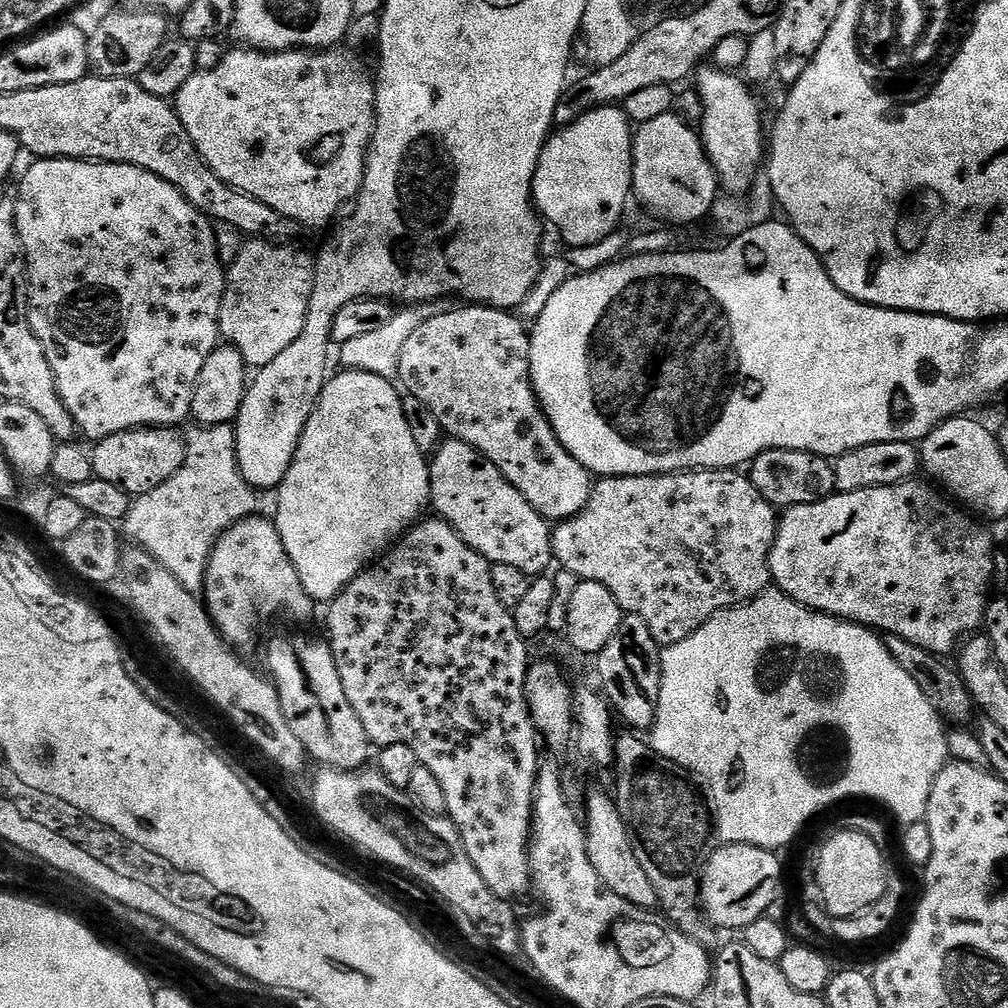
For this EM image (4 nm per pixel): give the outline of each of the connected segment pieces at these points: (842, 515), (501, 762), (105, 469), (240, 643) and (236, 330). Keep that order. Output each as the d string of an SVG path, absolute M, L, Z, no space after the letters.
M905 482L894 486L878 486L870 490L836 492L822 502L787 509L778 520L768 568L772 571L772 584L791 600L797 600L804 608L811 608L814 612L827 612L829 616L837 616L840 620L850 620L853 624L863 624L864 627L880 634L906 638L906 642L914 642L914 646L922 646L922 650L940 658L945 655L943 652L955 653L961 641L973 635L983 625L986 606L990 599L988 587L991 586L992 575L996 572L996 560L992 557L996 552L996 544L992 541L991 534L980 525L983 523L979 519L961 510L951 499L941 495L935 487L927 488L924 484L916 483Z
M439 518L431 519L425 519L409 528L391 550L383 553L379 559L358 573L336 595L336 599L327 605L326 639L338 666L338 678L342 678L342 690L346 690L346 699L350 701L350 706L354 706L354 714L358 714L358 719L362 721L369 741L380 748L405 744L410 746L410 750L414 750L414 754L418 754L418 762L438 777L438 783L446 794L447 817L458 830L466 846L466 854L470 854L470 862L474 862L478 874L482 874L482 882L486 882L486 886L490 886L490 890L494 890L500 900L512 902L515 901L515 896L524 896L527 892L529 895L533 887L530 867L532 803L536 800L536 777L542 764L536 757L538 733L524 695L524 683L530 667L529 645L524 636L518 634L518 626L514 626L510 609L502 606L502 602L498 602L498 594L494 594L492 564L459 536L454 526Z
M172 426L131 428L95 441L90 452L92 471L95 479L114 482L114 486L133 498L144 496L150 490L162 486L162 482L174 478L178 470L182 470L186 462L187 445L185 433Z
M260 515L247 516L217 538L204 575L202 599L208 616L224 643L236 650L255 642L260 616L277 612L288 620L308 620L314 607L312 596L306 594L298 578L298 570L294 570L294 562L290 562L290 554L282 546L275 519Z
M259 238L247 243L226 272L220 334L225 341L238 342L245 365L259 370L270 366L274 358L284 356L302 334L316 266L311 255L307 256L300 248L291 248L291 243Z

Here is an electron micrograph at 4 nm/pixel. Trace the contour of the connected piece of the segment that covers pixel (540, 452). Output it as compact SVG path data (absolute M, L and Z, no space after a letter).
M456 306L450 312L430 318L430 322L422 322L422 326L414 330L402 350L398 380L407 395L430 406L430 414L438 418L451 439L466 442L478 450L478 454L494 462L506 482L510 482L540 516L549 522L559 522L583 512L592 497L594 477L558 442L540 408L532 388L531 341L525 321L511 311L487 306Z

